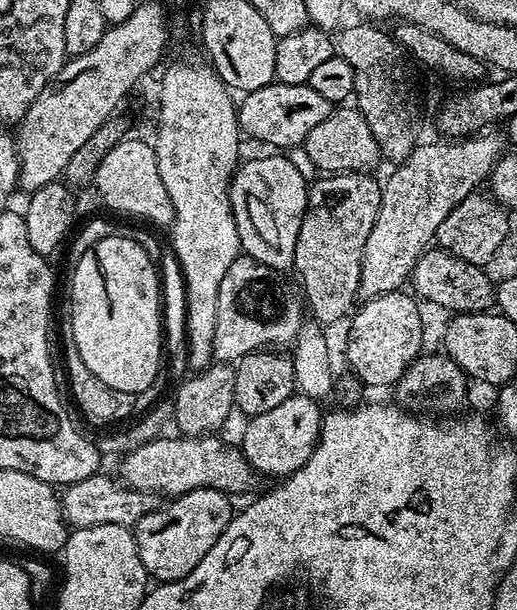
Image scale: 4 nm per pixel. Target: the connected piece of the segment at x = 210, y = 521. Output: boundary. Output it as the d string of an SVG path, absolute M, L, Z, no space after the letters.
M197 489L181 493L141 517L132 526L132 532L140 551L140 563L144 563L147 574L158 583L184 579L184 575L212 551L216 539L220 539L234 518L236 509L230 506L230 501L231 498L218 489Z

